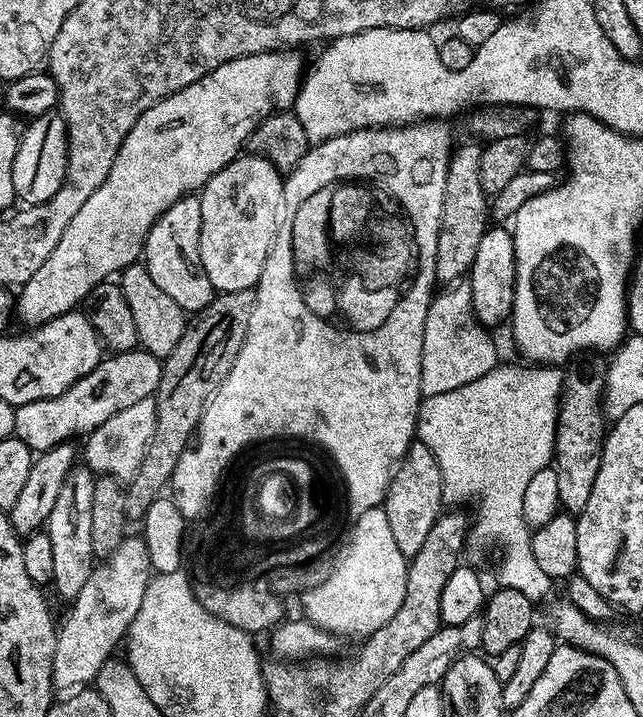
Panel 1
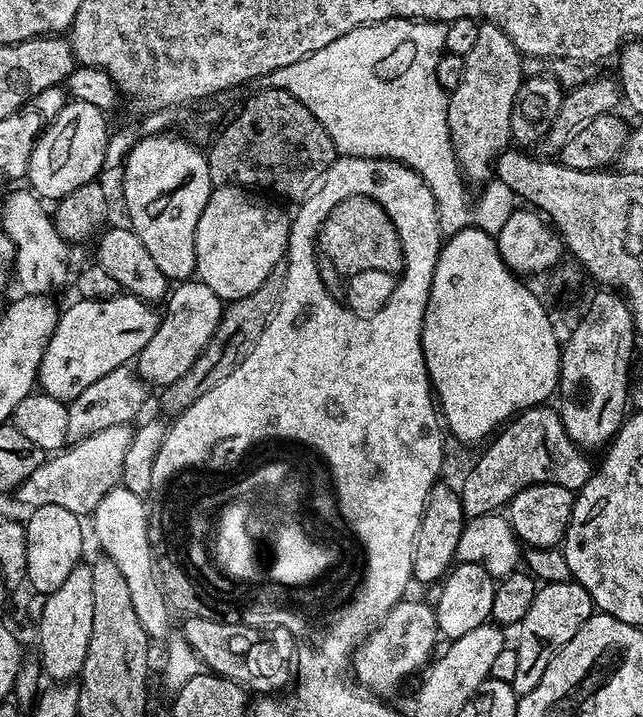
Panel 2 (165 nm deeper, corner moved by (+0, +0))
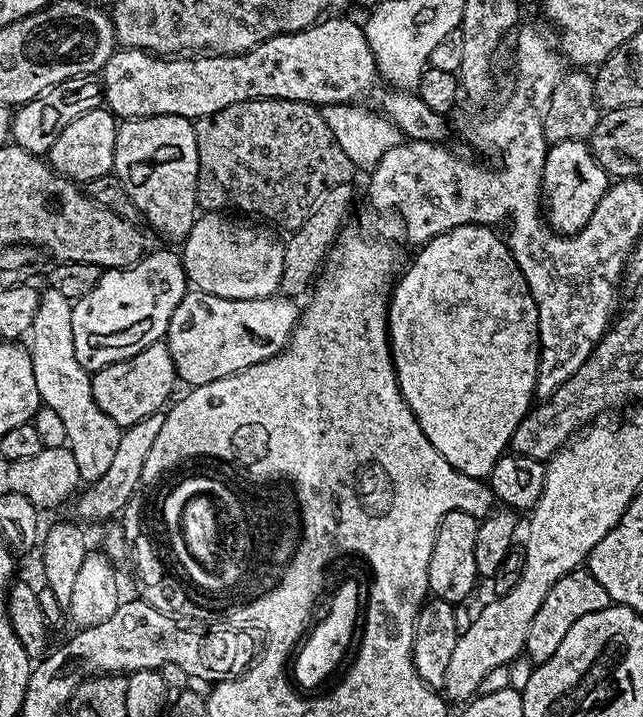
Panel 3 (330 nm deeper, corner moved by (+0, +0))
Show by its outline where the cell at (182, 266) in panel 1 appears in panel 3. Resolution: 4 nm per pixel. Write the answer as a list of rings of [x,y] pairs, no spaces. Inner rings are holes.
[[[151,116],[123,121],[116,129],[116,149],[112,163],[120,185],[134,202],[137,213],[156,232],[168,240],[183,241],[190,234],[198,215],[196,187],[198,186],[198,142],[194,138],[194,123],[185,116]]]

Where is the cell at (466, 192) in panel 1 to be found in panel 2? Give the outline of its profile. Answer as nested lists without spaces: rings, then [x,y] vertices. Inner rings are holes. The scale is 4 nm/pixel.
[[[487,22],[480,24],[474,47],[470,50],[470,54],[464,57],[462,83],[448,98],[448,139],[451,140],[452,149],[456,152],[460,172],[469,185],[483,186],[493,179],[496,160],[513,143],[510,112],[520,83],[526,76],[526,72],[520,69],[520,60],[522,61],[522,53],[516,49],[514,42],[501,28]]]

